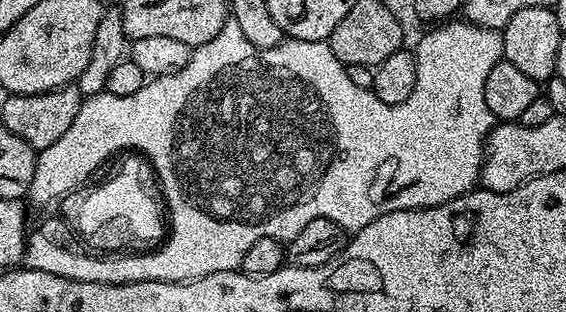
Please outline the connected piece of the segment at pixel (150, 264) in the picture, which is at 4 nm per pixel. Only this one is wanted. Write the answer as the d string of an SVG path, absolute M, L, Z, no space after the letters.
M232 19L226 20L225 26L207 43L196 46L190 52L187 63L179 71L168 73L162 77L146 80L145 86L135 95L111 95L110 93L94 93L86 96L79 107L79 115L75 115L75 123L67 127L56 143L37 153L35 175L31 179L28 200L33 200L37 207L51 203L51 198L58 193L72 194L79 187L82 179L87 179L96 171L109 149L117 149L117 145L145 145L149 153L153 153L153 161L157 161L157 169L161 169L161 177L165 177L165 185L169 189L169 201L173 201L173 217L177 217L177 233L173 233L173 241L169 241L169 249L165 253L157 253L157 257L140 257L126 260L85 260L85 257L70 256L61 249L47 247L37 242L26 244L24 264L35 271L47 271L47 275L59 275L63 279L71 279L79 283L107 283L122 285L123 283L143 283L144 281L197 281L212 273L237 271L241 268L243 255L259 239L273 237L282 243L288 243L311 219L331 219L331 223L339 223L346 231L356 231L367 227L379 215L387 215L391 211L407 211L408 209L426 209L447 203L459 195L469 192L478 184L481 176L481 163L485 155L485 145L489 133L493 130L495 119L491 115L491 107L487 107L487 99L483 99L483 83L487 83L487 75L495 63L503 59L503 39L496 29L488 29L475 25L464 19L453 19L448 23L436 26L433 37L425 37L421 41L421 50L416 50L417 74L415 75L415 91L403 103L392 105L383 103L373 94L372 89L358 87L351 83L351 75L347 66L331 51L328 40L294 41L282 39L270 49L257 49L255 43L247 41L247 35L239 29L239 23Z

